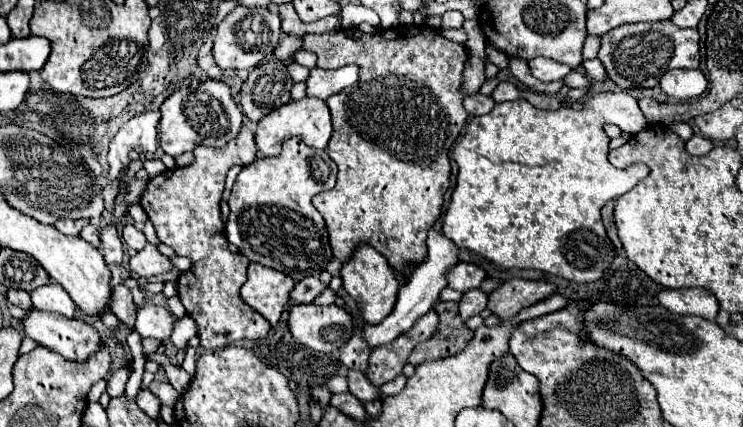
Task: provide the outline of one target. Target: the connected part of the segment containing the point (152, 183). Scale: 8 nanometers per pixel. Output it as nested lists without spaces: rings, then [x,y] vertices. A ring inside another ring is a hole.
[[[243,127],[241,135],[237,139],[233,139],[231,143],[227,143],[225,147],[199,145],[199,147],[195,147],[193,153],[195,153],[195,161],[189,167],[175,167],[171,171],[165,171],[165,173],[149,179],[145,193],[141,195],[141,207],[145,209],[147,217],[155,225],[159,241],[169,245],[177,255],[191,259],[191,269],[181,273],[181,277],[177,279],[177,295],[179,295],[181,303],[185,305],[187,315],[191,315],[199,327],[197,335],[201,339],[201,347],[209,351],[209,349],[227,347],[229,343],[239,341],[239,339],[263,339],[269,333],[271,325],[259,313],[255,313],[255,309],[247,307],[247,303],[243,303],[243,299],[239,297],[241,283],[247,279],[249,259],[245,255],[235,255],[229,251],[229,243],[227,243],[225,229],[223,229],[223,217],[221,217],[221,209],[219,209],[223,189],[225,189],[225,175],[227,175],[229,167],[247,165],[247,163],[253,163],[253,159],[255,159],[257,145],[253,139],[253,131]]]

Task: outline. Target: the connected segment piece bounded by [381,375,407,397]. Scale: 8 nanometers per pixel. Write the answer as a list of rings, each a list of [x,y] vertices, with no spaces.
[[[399,375],[397,379],[393,379],[391,383],[385,383],[385,385],[381,387],[381,395],[383,395],[383,397],[387,397],[387,395],[397,395],[397,393],[405,387],[405,383],[407,383],[407,377],[405,377],[405,375]]]

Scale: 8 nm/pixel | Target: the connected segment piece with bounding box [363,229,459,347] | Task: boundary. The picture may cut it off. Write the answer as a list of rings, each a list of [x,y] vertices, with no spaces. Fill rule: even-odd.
[[[429,231],[427,237],[427,247],[429,247],[429,255],[427,261],[423,261],[411,275],[411,279],[407,281],[405,287],[401,287],[395,309],[389,317],[385,317],[381,323],[377,325],[363,325],[363,337],[367,339],[367,343],[371,343],[371,347],[379,347],[383,343],[391,343],[391,339],[399,337],[403,331],[409,331],[413,327],[413,323],[425,315],[429,309],[435,307],[435,303],[439,301],[439,293],[443,287],[447,287],[447,275],[445,271],[449,271],[459,259],[457,259],[457,247],[455,243],[451,243],[445,235],[437,233],[437,231]]]

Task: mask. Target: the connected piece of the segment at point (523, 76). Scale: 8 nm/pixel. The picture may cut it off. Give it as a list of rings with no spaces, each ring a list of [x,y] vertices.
[[[509,59],[509,71],[511,71],[525,87],[529,87],[529,89],[533,89],[533,91],[537,91],[537,93],[557,93],[557,91],[565,85],[563,81],[547,83],[547,85],[535,81],[535,79],[529,75],[527,63],[523,63],[523,61],[519,61],[519,59]]]

